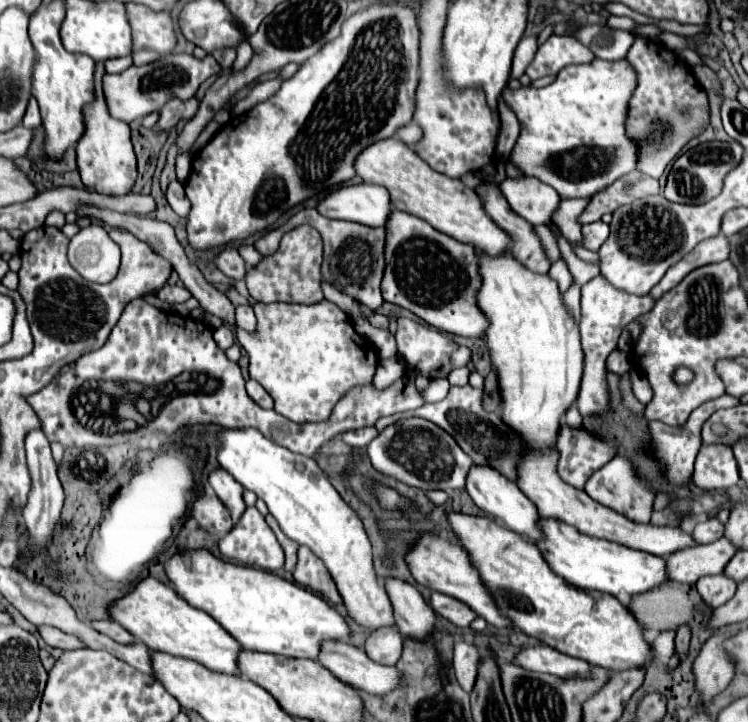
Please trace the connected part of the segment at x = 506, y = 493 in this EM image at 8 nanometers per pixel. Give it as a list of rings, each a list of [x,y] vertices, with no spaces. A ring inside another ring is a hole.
[[[472,466],[468,476],[466,476],[466,492],[470,494],[470,498],[474,500],[474,504],[490,518],[494,520],[500,520],[508,530],[520,534],[520,536],[526,536],[526,538],[532,538],[532,540],[538,540],[542,538],[536,522],[540,518],[536,506],[526,498],[522,496],[520,488],[512,482],[512,480],[506,480],[506,476],[494,472],[494,468],[478,468],[478,466]]]

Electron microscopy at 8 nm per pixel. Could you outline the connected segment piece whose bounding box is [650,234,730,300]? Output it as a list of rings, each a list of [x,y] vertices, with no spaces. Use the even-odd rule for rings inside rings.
[[[718,234],[714,238],[704,240],[702,244],[698,244],[690,256],[684,256],[678,264],[674,264],[666,276],[650,290],[650,296],[654,300],[658,300],[658,296],[664,296],[670,288],[674,288],[686,274],[690,274],[694,268],[706,266],[706,264],[714,264],[714,262],[722,262],[726,260],[730,254],[730,246],[728,246],[728,238]]]

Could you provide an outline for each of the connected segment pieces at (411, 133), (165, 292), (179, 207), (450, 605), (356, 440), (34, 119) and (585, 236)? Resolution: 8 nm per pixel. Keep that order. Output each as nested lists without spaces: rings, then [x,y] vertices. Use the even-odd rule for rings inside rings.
[[[410,122],[410,124],[406,124],[406,128],[398,128],[398,138],[404,144],[408,144],[410,148],[414,148],[414,144],[422,138],[422,130]]]
[[[166,284],[164,288],[160,288],[156,296],[158,296],[162,302],[166,302],[166,304],[182,304],[182,302],[186,302],[188,298],[192,298],[192,294],[190,294],[184,286],[170,286],[170,284]]]
[[[172,182],[172,184],[168,186],[166,200],[168,200],[168,204],[172,206],[172,210],[174,210],[176,214],[188,216],[188,212],[190,212],[190,202],[188,202],[188,198],[186,198],[186,194],[184,194],[184,186],[182,186],[180,182]]]
[[[432,592],[430,596],[430,606],[434,612],[438,612],[440,616],[444,616],[448,622],[460,626],[460,628],[466,628],[470,626],[470,622],[474,618],[478,618],[478,614],[474,610],[470,610],[466,604],[462,604],[460,600],[456,598],[450,598],[446,594],[440,594],[440,592]]]
[[[374,426],[368,428],[360,428],[360,430],[350,430],[346,434],[342,434],[344,442],[352,448],[364,448],[370,444],[370,440],[374,440],[378,436],[378,430]]]
[[[30,98],[30,104],[28,104],[26,116],[24,116],[24,126],[26,128],[40,126],[40,110],[38,110],[38,102],[34,98]]]
[[[602,220],[592,222],[592,224],[584,224],[582,228],[582,246],[586,250],[598,250],[604,240],[608,238],[608,224],[604,224]]]

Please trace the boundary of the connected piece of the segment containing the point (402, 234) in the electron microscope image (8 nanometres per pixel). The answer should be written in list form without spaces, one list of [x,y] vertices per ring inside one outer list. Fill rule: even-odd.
[[[392,210],[390,220],[386,220],[384,258],[386,270],[382,278],[382,296],[386,302],[414,312],[438,330],[468,338],[484,336],[488,322],[476,306],[480,276],[474,246],[434,230],[418,216]]]

